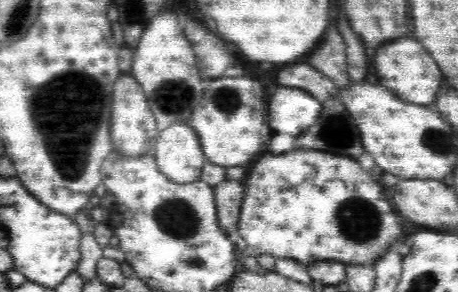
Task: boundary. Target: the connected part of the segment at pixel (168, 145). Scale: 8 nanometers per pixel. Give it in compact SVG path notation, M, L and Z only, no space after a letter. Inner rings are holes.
M175 122L169 128L160 131L153 141L152 150L160 172L177 183L186 184L200 178L201 168L207 161L204 156L198 134L187 122Z

